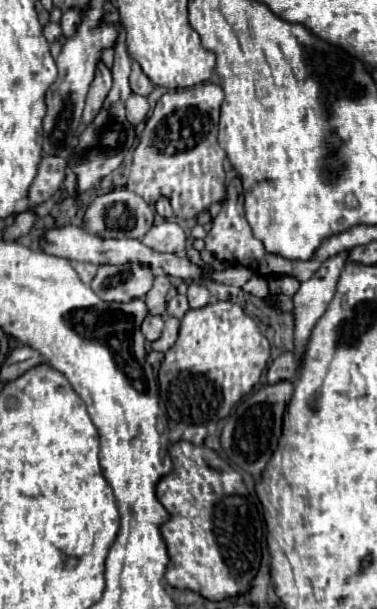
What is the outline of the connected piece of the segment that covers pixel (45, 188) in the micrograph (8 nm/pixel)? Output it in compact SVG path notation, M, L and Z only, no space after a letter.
M43 156L35 182L29 188L31 204L41 204L51 198L65 180L67 162L61 156Z

